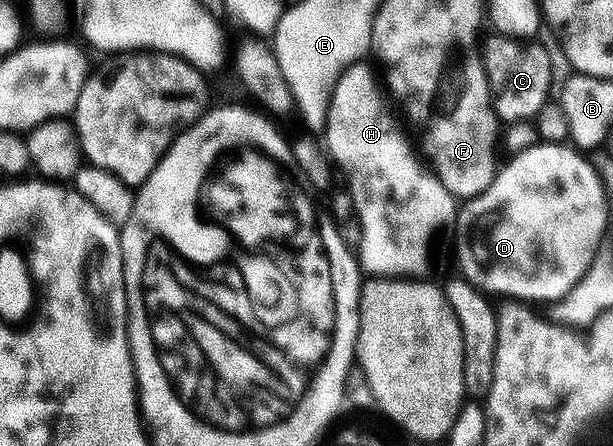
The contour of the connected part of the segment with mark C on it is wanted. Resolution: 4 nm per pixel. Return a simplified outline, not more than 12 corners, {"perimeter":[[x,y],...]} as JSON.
{"perimeter":[[493,36],[485,81],[503,123],[551,97],[554,62],[537,41]]}

